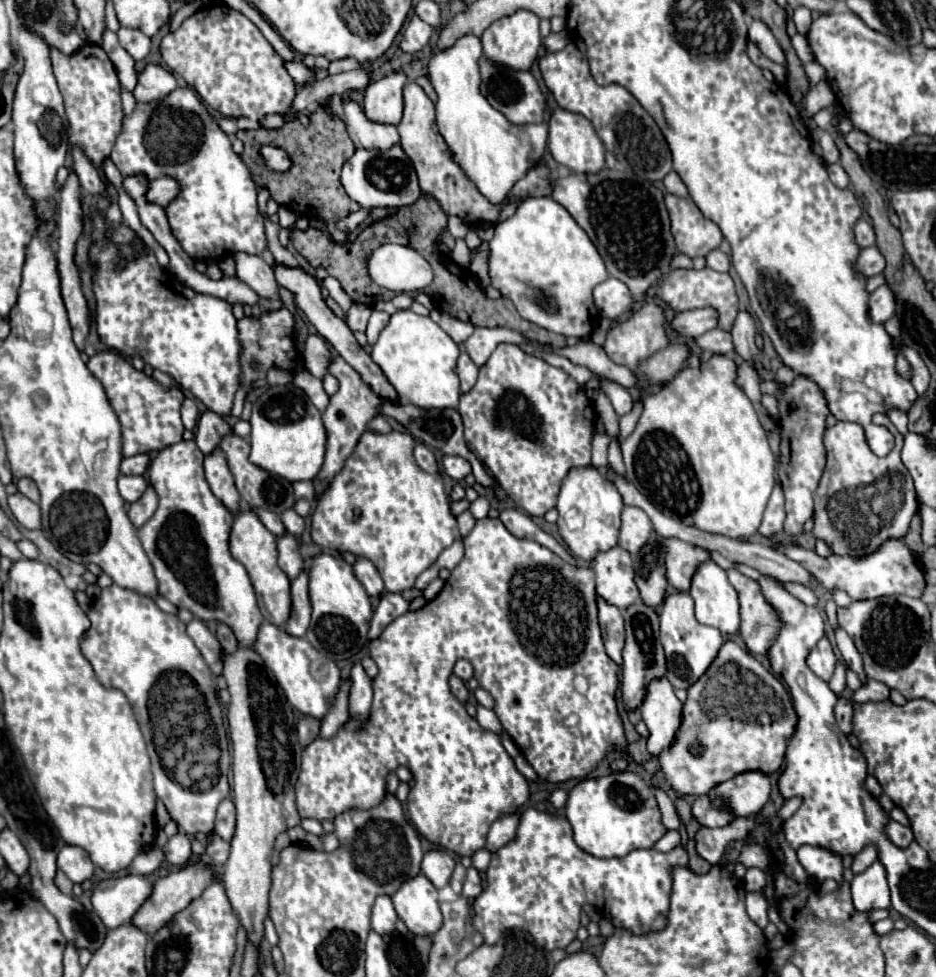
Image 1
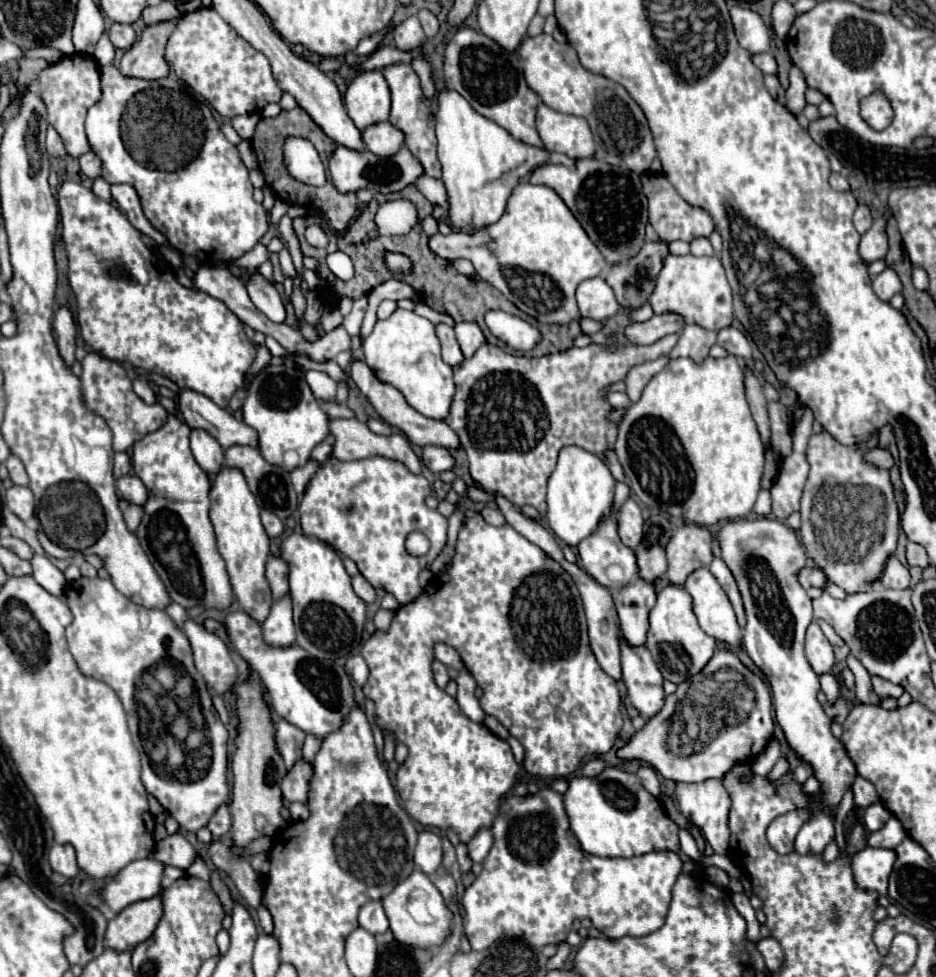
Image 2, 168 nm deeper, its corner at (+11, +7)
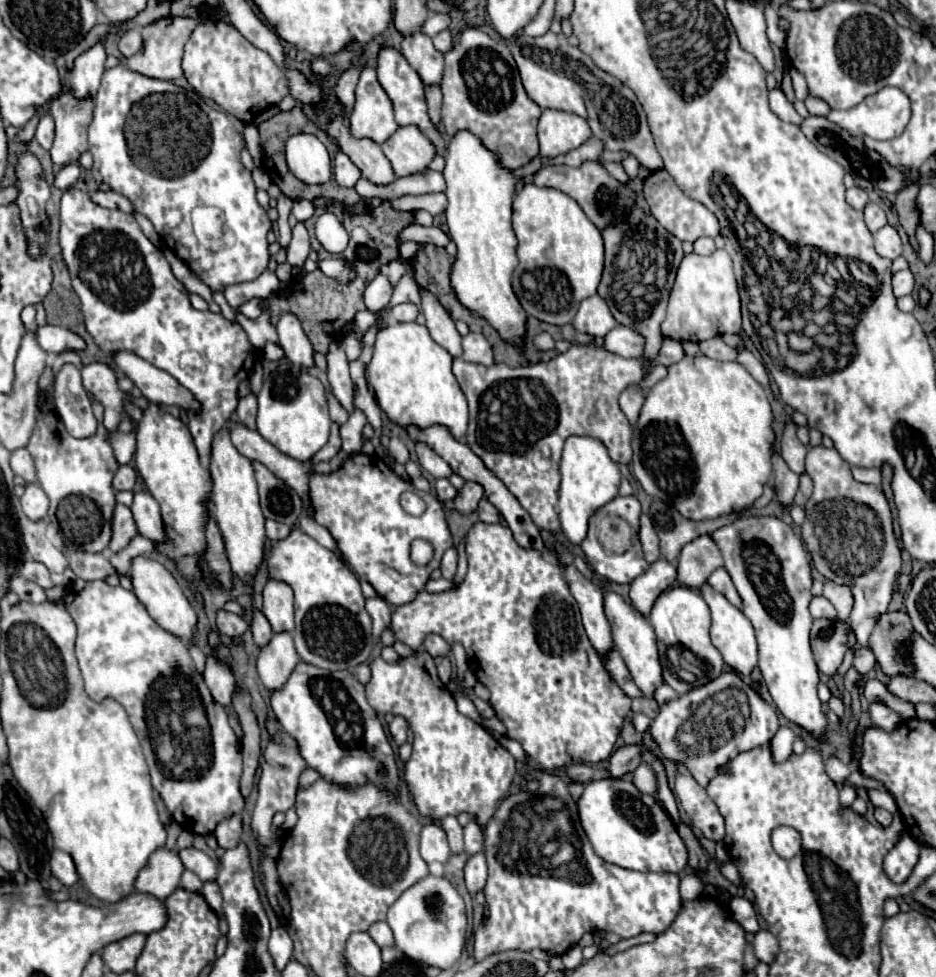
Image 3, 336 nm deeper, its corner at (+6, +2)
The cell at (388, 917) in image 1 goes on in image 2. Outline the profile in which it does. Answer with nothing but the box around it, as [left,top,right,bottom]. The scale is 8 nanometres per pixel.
[358,901,388,935]

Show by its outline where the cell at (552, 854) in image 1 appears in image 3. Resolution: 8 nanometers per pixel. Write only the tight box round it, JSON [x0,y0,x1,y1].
[473,770,681,960]

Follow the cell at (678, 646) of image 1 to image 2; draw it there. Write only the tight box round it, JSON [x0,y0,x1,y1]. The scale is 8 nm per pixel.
[646,585,716,685]

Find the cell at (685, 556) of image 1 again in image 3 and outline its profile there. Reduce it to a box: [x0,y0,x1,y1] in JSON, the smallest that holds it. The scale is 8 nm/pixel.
[677,536,723,588]

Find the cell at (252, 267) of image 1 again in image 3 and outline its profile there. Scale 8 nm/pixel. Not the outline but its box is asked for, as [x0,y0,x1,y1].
[277,314,313,368]

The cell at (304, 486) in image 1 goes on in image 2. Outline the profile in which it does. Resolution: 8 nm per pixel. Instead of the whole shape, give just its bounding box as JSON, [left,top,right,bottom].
[312,435,334,463]

